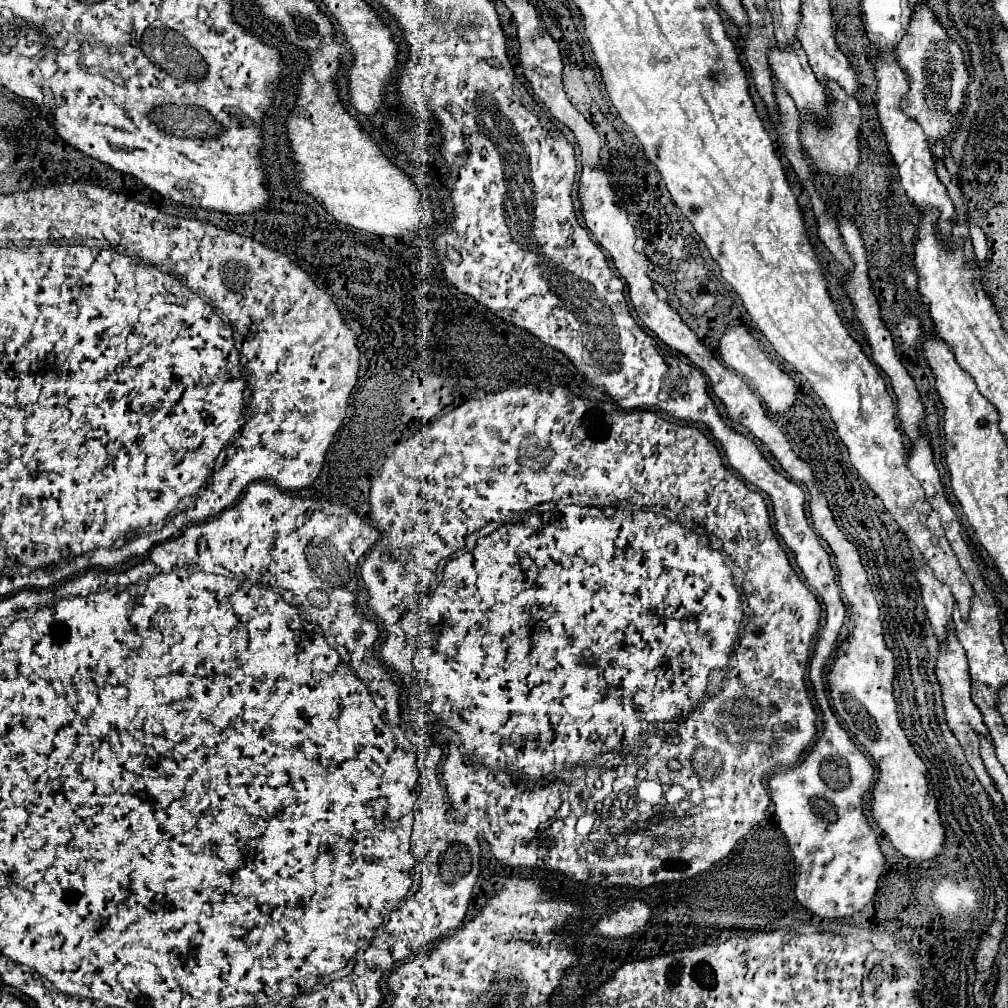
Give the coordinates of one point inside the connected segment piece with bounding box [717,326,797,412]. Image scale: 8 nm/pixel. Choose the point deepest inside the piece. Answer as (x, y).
(738, 349)

